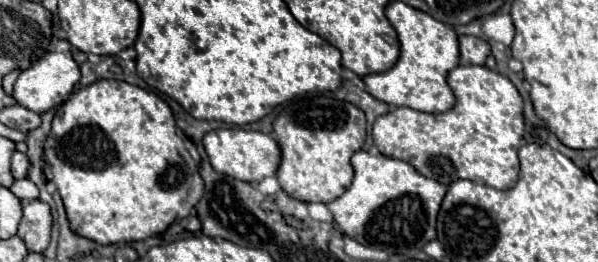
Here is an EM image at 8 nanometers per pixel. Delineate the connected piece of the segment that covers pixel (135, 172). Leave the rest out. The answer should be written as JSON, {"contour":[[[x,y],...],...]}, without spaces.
{"contour":[[[97,80],[77,92],[71,94],[71,98],[59,108],[59,114],[61,114],[61,126],[63,126],[63,134],[57,136],[57,140],[47,140],[45,142],[45,160],[47,164],[51,166],[51,172],[53,172],[53,184],[57,186],[61,198],[63,198],[63,204],[65,204],[65,210],[67,210],[67,218],[69,218],[69,224],[71,224],[71,230],[75,234],[81,234],[89,240],[95,240],[97,244],[129,244],[129,242],[137,242],[137,240],[145,240],[153,234],[161,234],[165,232],[179,216],[179,210],[189,204],[189,206],[195,206],[201,196],[203,196],[203,178],[199,174],[199,164],[189,156],[183,140],[177,136],[177,126],[175,126],[175,118],[173,118],[173,112],[171,108],[167,106],[165,100],[161,100],[157,94],[153,92],[147,92],[139,86],[133,86],[133,84],[127,84],[127,82],[119,82],[119,80]]]}

